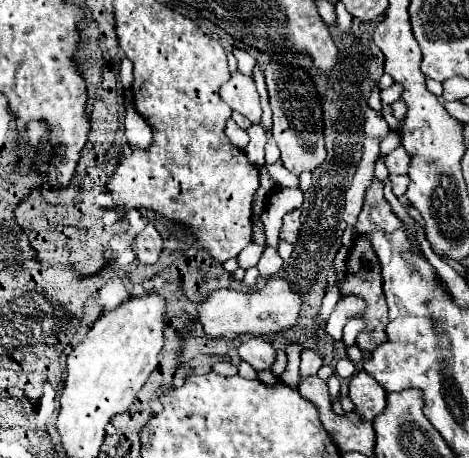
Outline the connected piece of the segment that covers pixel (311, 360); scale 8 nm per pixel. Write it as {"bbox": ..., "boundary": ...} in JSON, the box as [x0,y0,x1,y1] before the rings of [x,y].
{"bbox":[300,349,322,377],"boundary":[[[304,349],[304,351],[302,351],[302,361],[300,361],[300,375],[302,375],[302,377],[316,375],[320,367],[322,367],[320,355],[316,355],[316,353],[310,351],[310,349]]]}

